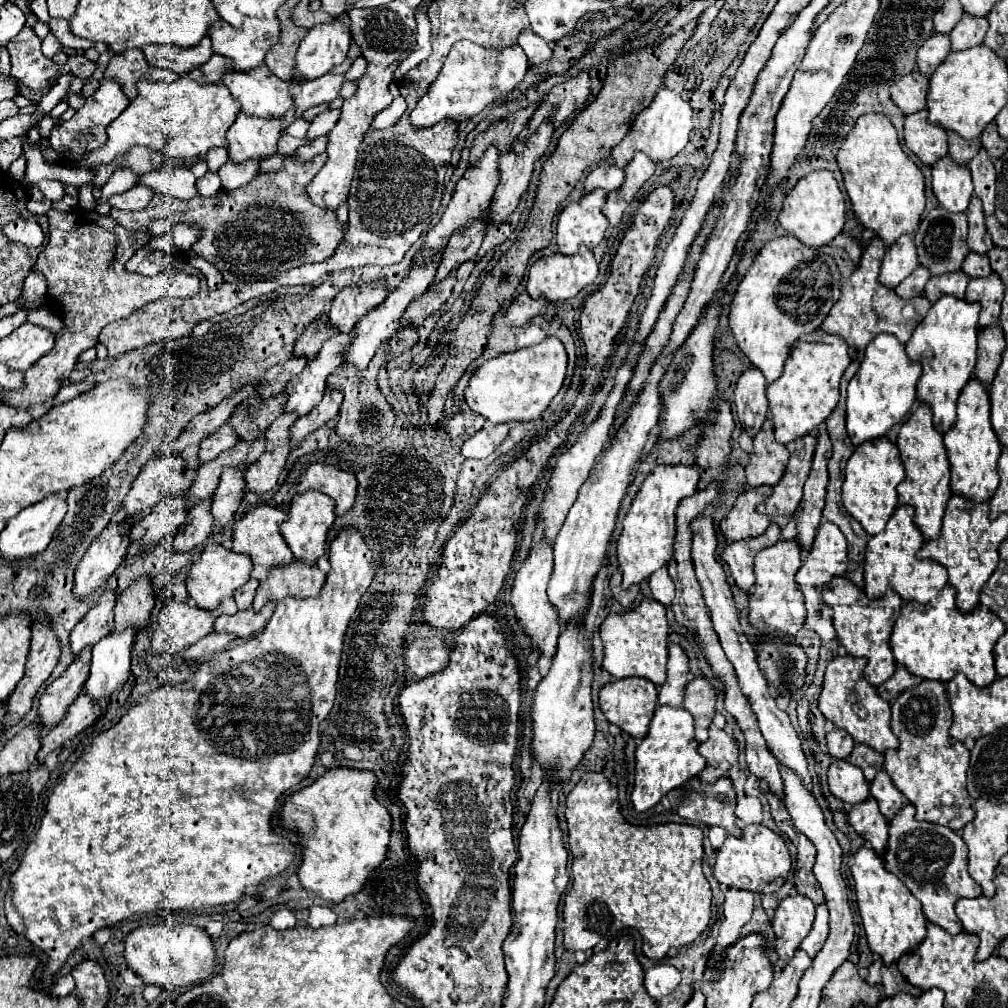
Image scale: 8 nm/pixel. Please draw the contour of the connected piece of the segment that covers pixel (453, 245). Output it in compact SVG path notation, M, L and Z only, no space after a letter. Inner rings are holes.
M485 214L477 222L473 222L467 232L453 234L447 248L445 248L445 252L443 252L443 258L439 262L433 284L439 284L443 278L449 276L449 272L457 270L463 262L473 260L479 246L481 246L483 236L485 236Z

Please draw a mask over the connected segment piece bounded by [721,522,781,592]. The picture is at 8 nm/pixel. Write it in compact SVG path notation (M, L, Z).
M771 522L771 526L765 530L765 534L755 536L755 538L745 538L737 540L725 546L721 552L721 560L731 568L731 574L735 578L735 584L749 592L749 588L755 584L755 574L753 574L753 558L759 550L779 542L781 538L781 528Z

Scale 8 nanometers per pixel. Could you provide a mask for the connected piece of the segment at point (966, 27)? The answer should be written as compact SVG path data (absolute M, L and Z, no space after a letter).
M963 14L957 26L951 30L951 50L965 50L983 42L989 22L985 16Z

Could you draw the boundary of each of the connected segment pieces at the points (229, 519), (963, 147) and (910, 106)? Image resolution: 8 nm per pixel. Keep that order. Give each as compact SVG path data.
M229 468L227 472L221 474L217 492L211 498L211 514L215 518L217 532L233 524L235 512L243 500L243 488L245 488L245 478L235 468Z
M949 132L949 156L959 162L967 164L977 152L981 150L981 140L963 140L957 132Z
M919 70L909 72L891 88L891 100L905 112L913 114L925 108L929 90L929 78L923 76Z

